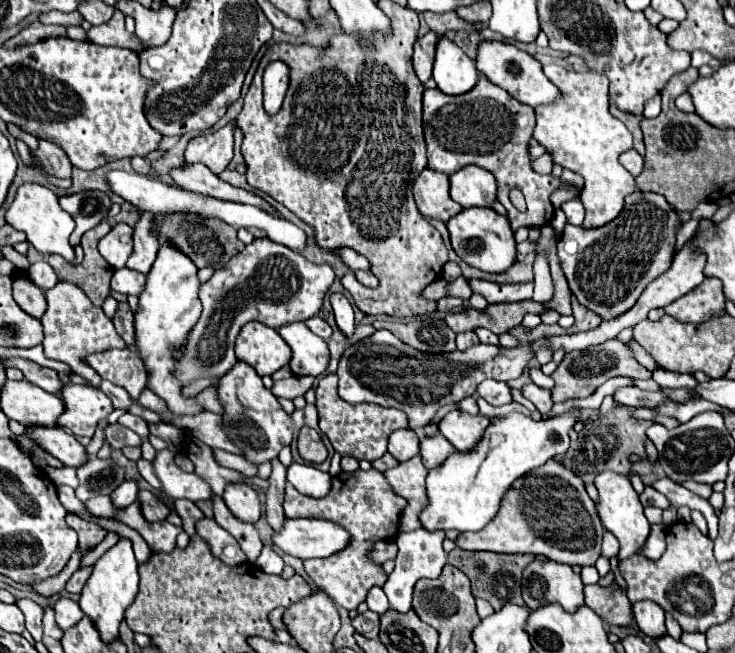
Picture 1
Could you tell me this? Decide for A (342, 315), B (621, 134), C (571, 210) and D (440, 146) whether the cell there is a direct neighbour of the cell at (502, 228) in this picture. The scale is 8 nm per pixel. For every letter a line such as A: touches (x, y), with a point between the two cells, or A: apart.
A: apart
B: apart
C: apart
D: touches (510, 224)

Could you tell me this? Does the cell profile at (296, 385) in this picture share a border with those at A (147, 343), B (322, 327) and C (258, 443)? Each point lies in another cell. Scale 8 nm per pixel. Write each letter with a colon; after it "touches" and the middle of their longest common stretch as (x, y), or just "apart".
A: apart
B: apart
C: touches (274, 394)

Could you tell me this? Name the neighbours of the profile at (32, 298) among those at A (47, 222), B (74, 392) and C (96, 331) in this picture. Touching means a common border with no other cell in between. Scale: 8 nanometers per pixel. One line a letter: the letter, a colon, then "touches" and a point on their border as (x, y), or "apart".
A: apart
B: apart
C: touches (46, 305)

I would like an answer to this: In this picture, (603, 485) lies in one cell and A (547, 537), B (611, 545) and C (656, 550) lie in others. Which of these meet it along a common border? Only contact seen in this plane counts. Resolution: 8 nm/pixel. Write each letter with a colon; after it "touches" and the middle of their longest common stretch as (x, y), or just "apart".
A: touches (599, 517)
B: touches (614, 537)
C: touches (647, 538)

